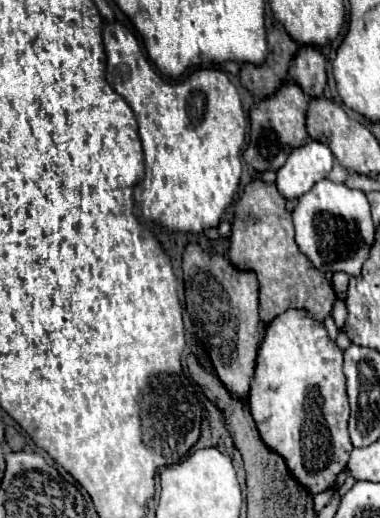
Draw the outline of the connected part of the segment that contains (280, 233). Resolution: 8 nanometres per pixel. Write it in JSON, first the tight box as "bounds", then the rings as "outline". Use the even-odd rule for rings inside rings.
{"bounds":[229,180,335,324],"outline":[[[253,180],[243,188],[243,194],[239,202],[235,204],[235,218],[231,222],[231,236],[229,236],[229,260],[233,266],[241,270],[253,270],[259,280],[259,314],[263,324],[269,324],[277,314],[285,312],[287,308],[305,308],[313,318],[321,320],[331,314],[331,306],[335,302],[335,292],[325,276],[325,272],[317,270],[305,254],[301,254],[295,234],[293,234],[293,222],[291,212],[285,208],[285,198],[279,194],[275,182],[267,184],[263,180]]]}

